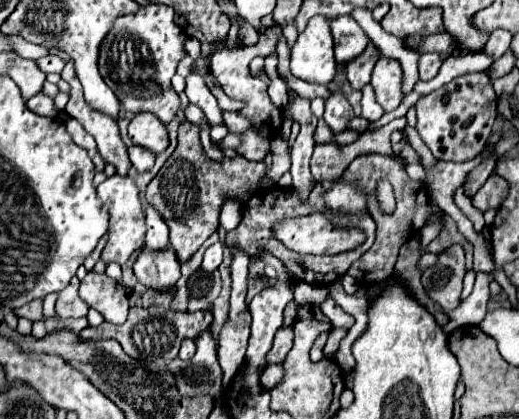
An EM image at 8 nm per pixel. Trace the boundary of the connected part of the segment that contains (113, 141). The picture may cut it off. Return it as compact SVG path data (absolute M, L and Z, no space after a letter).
M73 62L65 64L61 76L63 76L63 80L67 80L71 84L71 92L69 92L71 98L69 98L65 112L69 112L75 120L79 120L81 126L97 140L97 150L103 156L103 160L107 164L113 164L117 168L117 174L129 176L131 160L129 160L127 146L121 140L117 122L87 106L87 102L83 98L83 86L81 86L79 78L75 76Z

